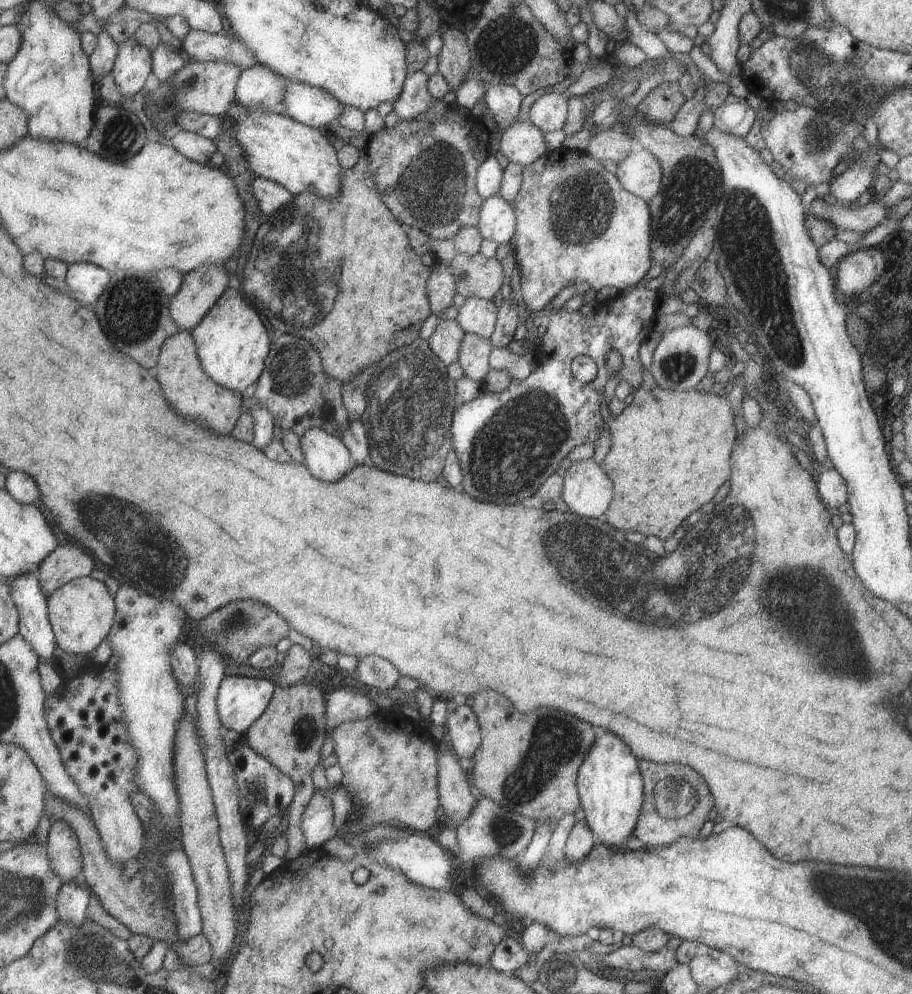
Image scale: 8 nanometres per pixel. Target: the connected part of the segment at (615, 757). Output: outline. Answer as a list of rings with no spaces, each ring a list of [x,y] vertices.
[[[595,730],[593,748],[585,754],[578,768],[576,785],[580,807],[584,812],[584,821],[593,831],[595,842],[611,849],[626,850],[624,840],[632,836],[633,826],[642,805],[643,781],[638,769],[637,758],[633,758],[631,750],[605,730]]]

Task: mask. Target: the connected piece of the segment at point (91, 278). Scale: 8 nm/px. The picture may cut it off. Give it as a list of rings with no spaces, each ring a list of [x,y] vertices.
[[[71,263],[68,264],[64,282],[75,300],[91,306],[105,288],[109,277],[110,273],[94,264]]]

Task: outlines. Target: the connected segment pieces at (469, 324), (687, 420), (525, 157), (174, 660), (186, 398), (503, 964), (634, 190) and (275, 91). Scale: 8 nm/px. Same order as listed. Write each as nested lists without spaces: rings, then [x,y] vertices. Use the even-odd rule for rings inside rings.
[[[467,297],[463,305],[455,310],[455,320],[465,333],[473,333],[489,339],[494,331],[498,299]]]
[[[642,367],[641,382],[632,402],[615,418],[604,412],[604,422],[611,433],[611,446],[602,462],[602,468],[613,482],[613,500],[603,514],[609,526],[653,534],[665,540],[683,518],[709,502],[731,472],[730,454],[736,440],[733,417],[725,397],[697,389],[662,389],[650,371]]]
[[[529,121],[509,124],[500,134],[498,151],[508,162],[524,167],[547,153],[543,133]]]
[[[183,640],[170,646],[169,664],[176,682],[183,686],[190,686],[190,692],[195,690],[197,681],[195,675],[198,671],[197,655]]]
[[[179,329],[163,341],[157,359],[157,382],[161,384],[167,404],[187,418],[199,418],[217,434],[227,434],[241,414],[243,394],[234,393],[224,386],[214,383],[201,368],[192,334]]]
[[[503,937],[492,949],[488,965],[505,976],[511,976],[527,962],[527,952],[511,937]]]
[[[641,149],[616,162],[614,175],[627,192],[647,202],[659,190],[662,172],[658,160]]]
[[[255,63],[240,72],[234,100],[247,109],[267,109],[283,115],[286,109],[284,80],[268,66]]]

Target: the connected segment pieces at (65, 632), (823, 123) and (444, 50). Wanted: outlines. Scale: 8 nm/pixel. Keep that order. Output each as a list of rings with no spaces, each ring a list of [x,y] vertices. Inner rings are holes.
[[[90,575],[74,578],[55,589],[47,596],[46,607],[57,648],[65,654],[79,654],[85,658],[90,656],[99,642],[107,636],[115,614],[114,598],[107,591],[103,581],[97,581]]]
[[[798,105],[796,108],[777,112],[766,125],[762,124],[761,136],[773,160],[785,171],[781,179],[788,182],[791,177],[797,177],[806,185],[817,185],[821,182],[830,183],[835,178],[833,168],[840,160],[845,160],[848,154],[855,152],[851,143],[861,132],[861,123]]]
[[[445,28],[441,33],[442,46],[438,52],[438,72],[456,92],[465,71],[470,67],[470,50],[463,32]]]

